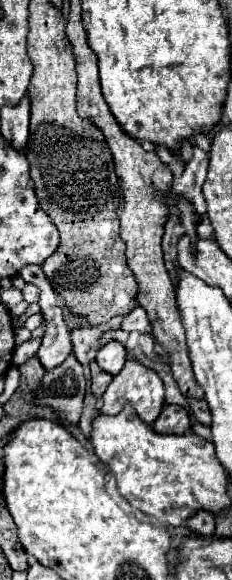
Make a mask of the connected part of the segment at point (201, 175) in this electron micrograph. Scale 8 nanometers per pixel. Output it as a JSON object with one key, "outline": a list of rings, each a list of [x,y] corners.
{"outline":[[[192,144],[192,160],[186,164],[184,174],[174,178],[172,182],[172,198],[184,196],[192,200],[198,216],[206,212],[206,202],[202,196],[202,184],[206,180],[206,170],[208,170],[208,154],[196,144]]]}

